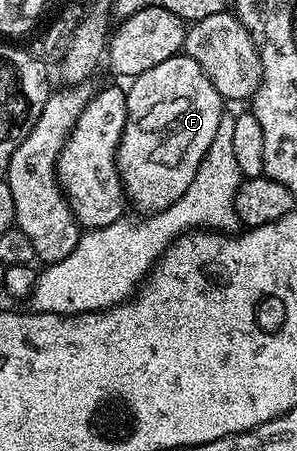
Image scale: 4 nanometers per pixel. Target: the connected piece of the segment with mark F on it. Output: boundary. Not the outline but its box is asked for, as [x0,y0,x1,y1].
[118,52,224,212]

